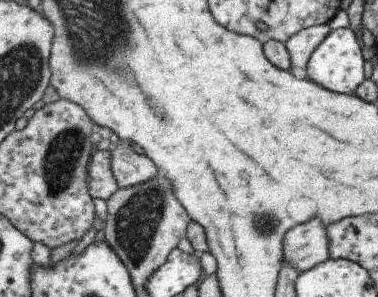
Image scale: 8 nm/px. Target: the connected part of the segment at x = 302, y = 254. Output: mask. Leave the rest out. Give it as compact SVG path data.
M318 218L291 227L283 235L279 263L284 261L302 273L327 260L329 253L325 227Z

